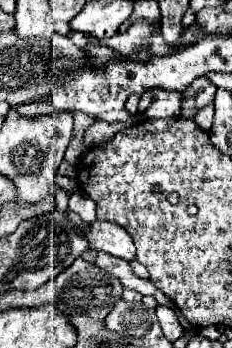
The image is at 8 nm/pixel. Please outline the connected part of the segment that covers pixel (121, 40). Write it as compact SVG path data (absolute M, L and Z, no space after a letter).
M136 21L134 25L130 25L130 29L126 33L116 33L114 37L104 39L102 43L108 45L108 47L112 47L114 51L120 51L122 55L128 57L134 51L140 51L140 45L144 43L144 39L150 33L154 33L154 31L158 31L158 25L150 25L146 21L142 21L142 23Z

